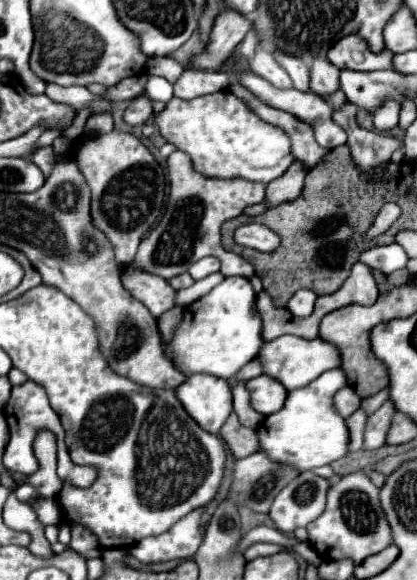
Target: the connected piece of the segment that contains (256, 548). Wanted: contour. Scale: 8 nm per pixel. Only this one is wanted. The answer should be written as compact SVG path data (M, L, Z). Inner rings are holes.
M256 543L256 545L252 545L252 547L244 553L244 559L246 559L246 561L252 561L252 559L262 557L262 555L274 555L274 553L280 553L280 551L284 551L284 549L286 549L286 547L274 545L274 543Z

